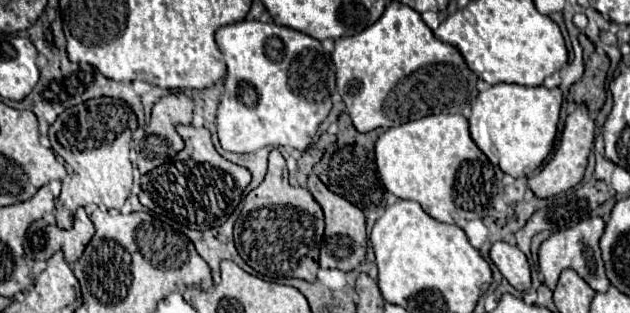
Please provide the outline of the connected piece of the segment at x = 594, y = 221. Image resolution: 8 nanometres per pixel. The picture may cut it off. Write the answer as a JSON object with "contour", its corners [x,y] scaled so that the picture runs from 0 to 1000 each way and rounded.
{"contour":[[[935,690],[924,700],[905,732],[895,732],[895,738],[886,738],[879,744],[876,757],[870,757],[857,796],[854,796],[854,834],[857,834],[857,866],[863,879],[863,911],[870,923],[879,923],[883,917],[883,898],[886,898],[886,879],[895,866],[895,859],[911,859],[943,930],[965,930],[968,917],[968,898],[962,891],[962,872],[959,872],[959,840],[956,840],[956,821],[952,821],[952,789],[949,789],[949,764],[959,738],[959,706],[951,690]]]}

